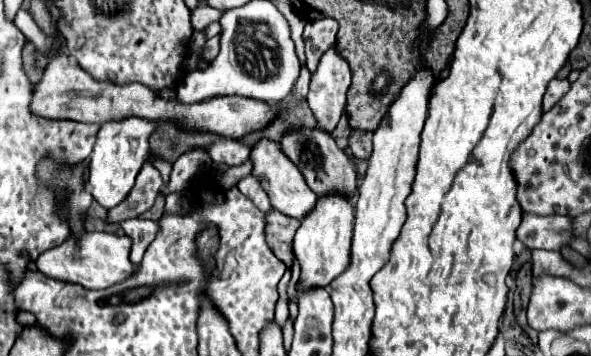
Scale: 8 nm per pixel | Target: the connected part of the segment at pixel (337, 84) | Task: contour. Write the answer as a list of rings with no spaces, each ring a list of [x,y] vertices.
[[[330,47],[310,81],[308,105],[316,119],[316,129],[332,133],[346,107],[346,91],[350,87],[348,63]]]

